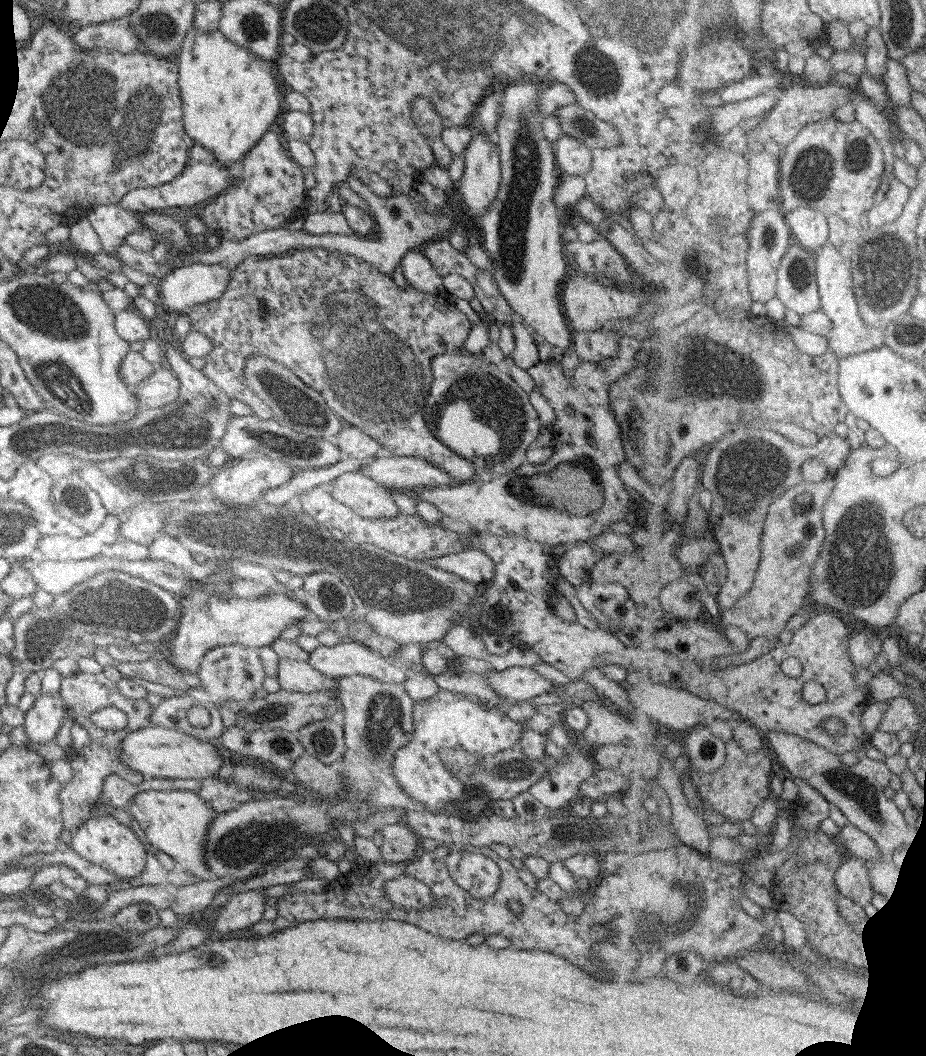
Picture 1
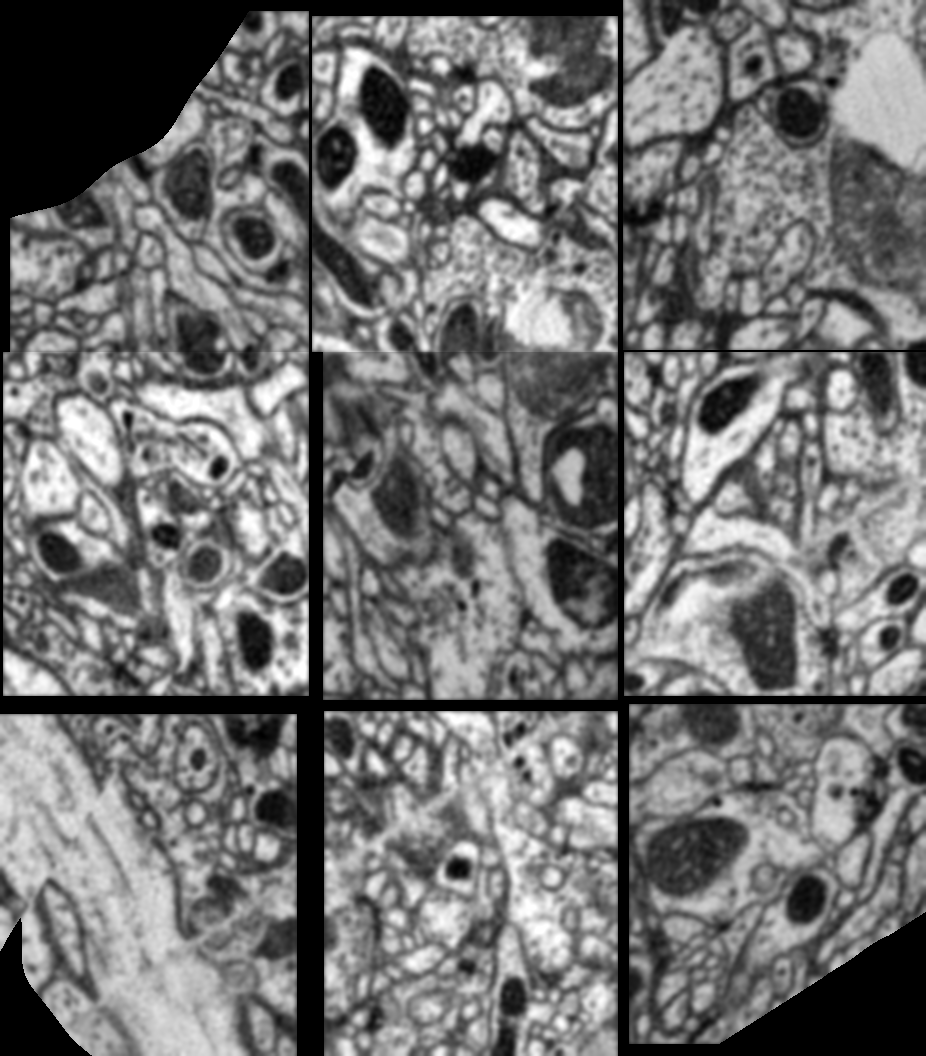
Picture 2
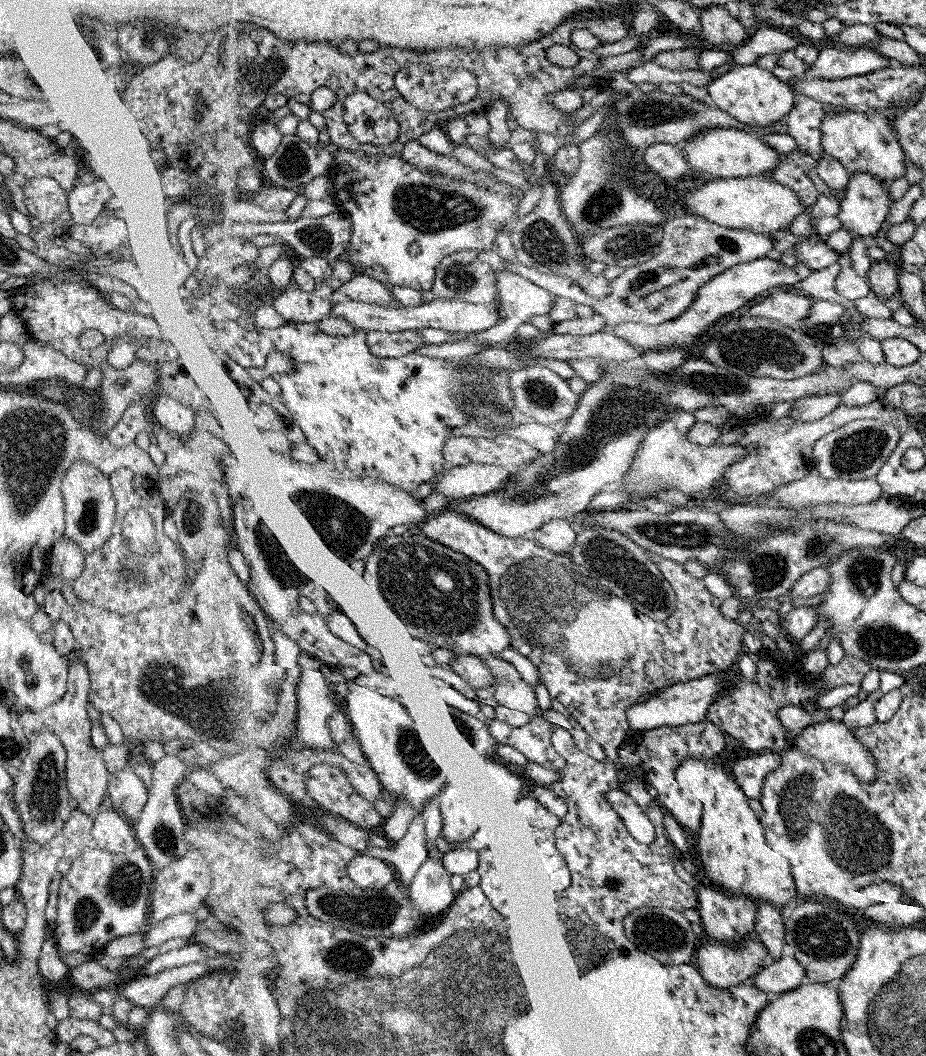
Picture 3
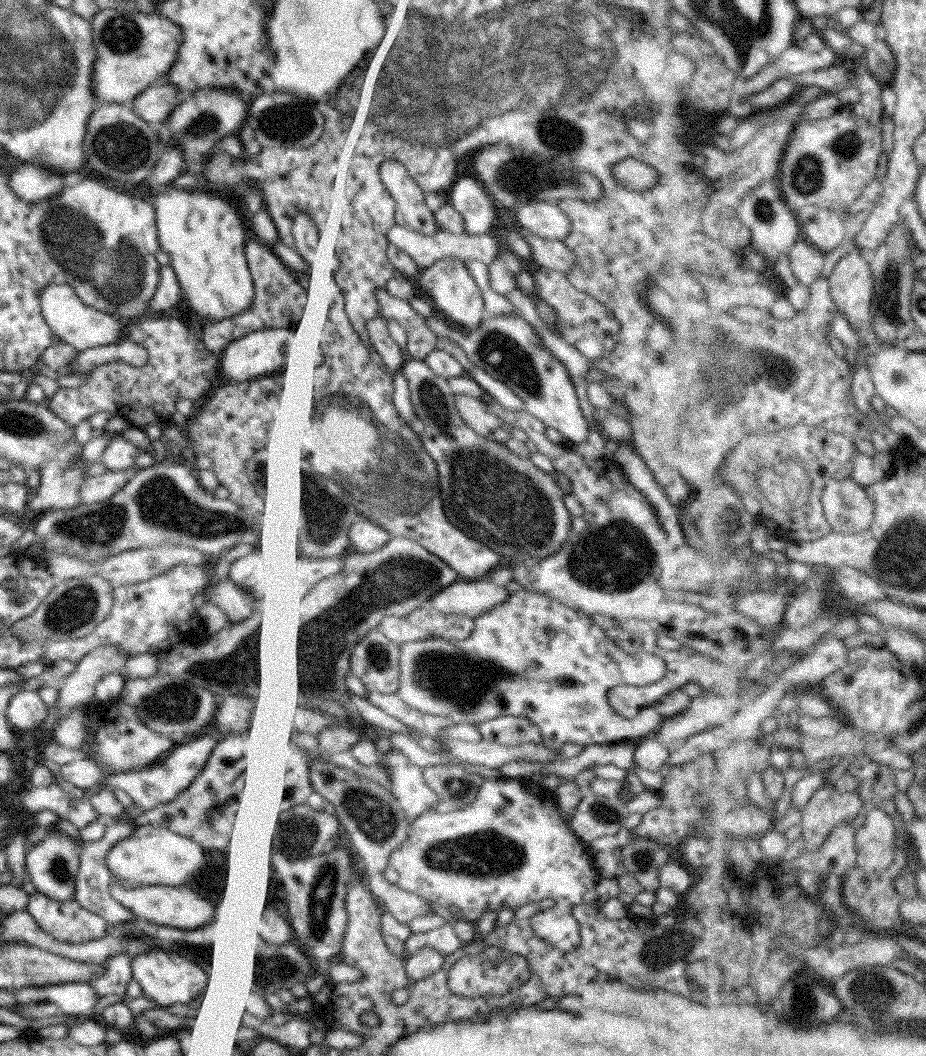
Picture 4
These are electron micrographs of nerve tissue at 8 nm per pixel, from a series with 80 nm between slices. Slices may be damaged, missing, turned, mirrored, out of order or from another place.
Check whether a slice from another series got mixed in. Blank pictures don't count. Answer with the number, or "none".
none

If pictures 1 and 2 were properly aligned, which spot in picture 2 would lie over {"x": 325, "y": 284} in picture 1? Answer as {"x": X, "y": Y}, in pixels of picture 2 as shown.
{"x": 593, "y": 292}

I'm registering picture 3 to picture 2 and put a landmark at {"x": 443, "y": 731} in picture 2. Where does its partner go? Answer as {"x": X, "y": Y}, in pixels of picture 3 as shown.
{"x": 271, "y": 322}

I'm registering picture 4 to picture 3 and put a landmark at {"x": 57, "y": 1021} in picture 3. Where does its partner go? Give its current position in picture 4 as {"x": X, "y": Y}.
{"x": 884, "y": 37}

